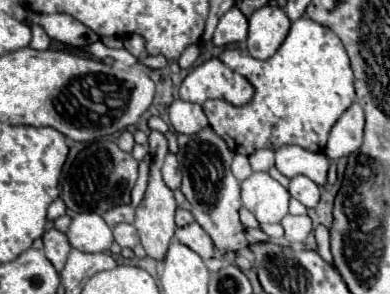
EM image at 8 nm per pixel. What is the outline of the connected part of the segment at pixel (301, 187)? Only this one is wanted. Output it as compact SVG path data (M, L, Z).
M298 175L298 177L290 179L288 191L294 199L298 199L306 207L316 207L318 201L320 201L318 185L314 181L310 181L308 177L304 177L304 175Z

